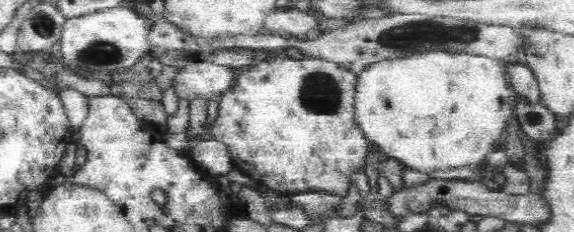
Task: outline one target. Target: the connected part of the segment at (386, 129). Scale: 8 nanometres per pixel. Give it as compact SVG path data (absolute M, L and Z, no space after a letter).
M424 52L412 54L402 60L387 60L372 64L357 76L355 88L355 112L357 123L364 131L366 138L384 152L388 157L404 164L404 167L416 170L458 169L460 167L479 166L484 163L484 158L490 154L494 142L501 137L508 124L512 121L512 98L510 83L504 61L491 59L485 56L466 56L466 54L450 54L450 52Z

